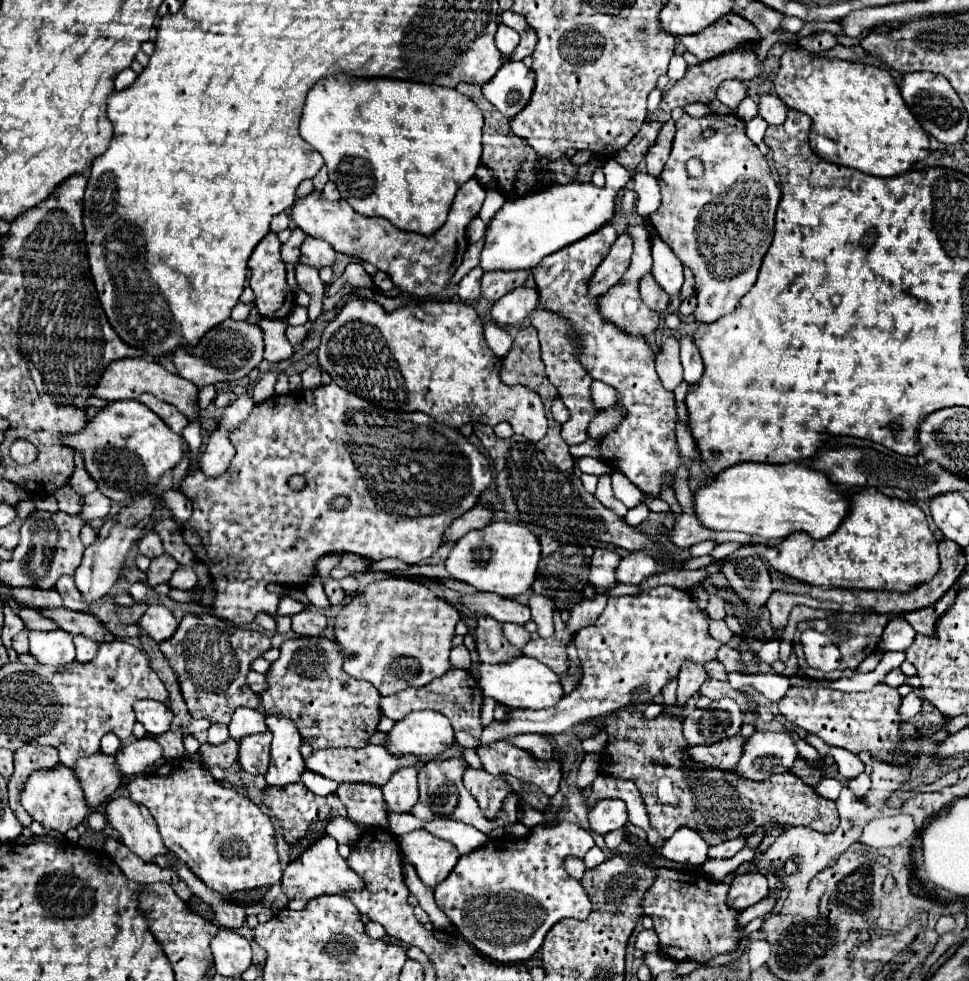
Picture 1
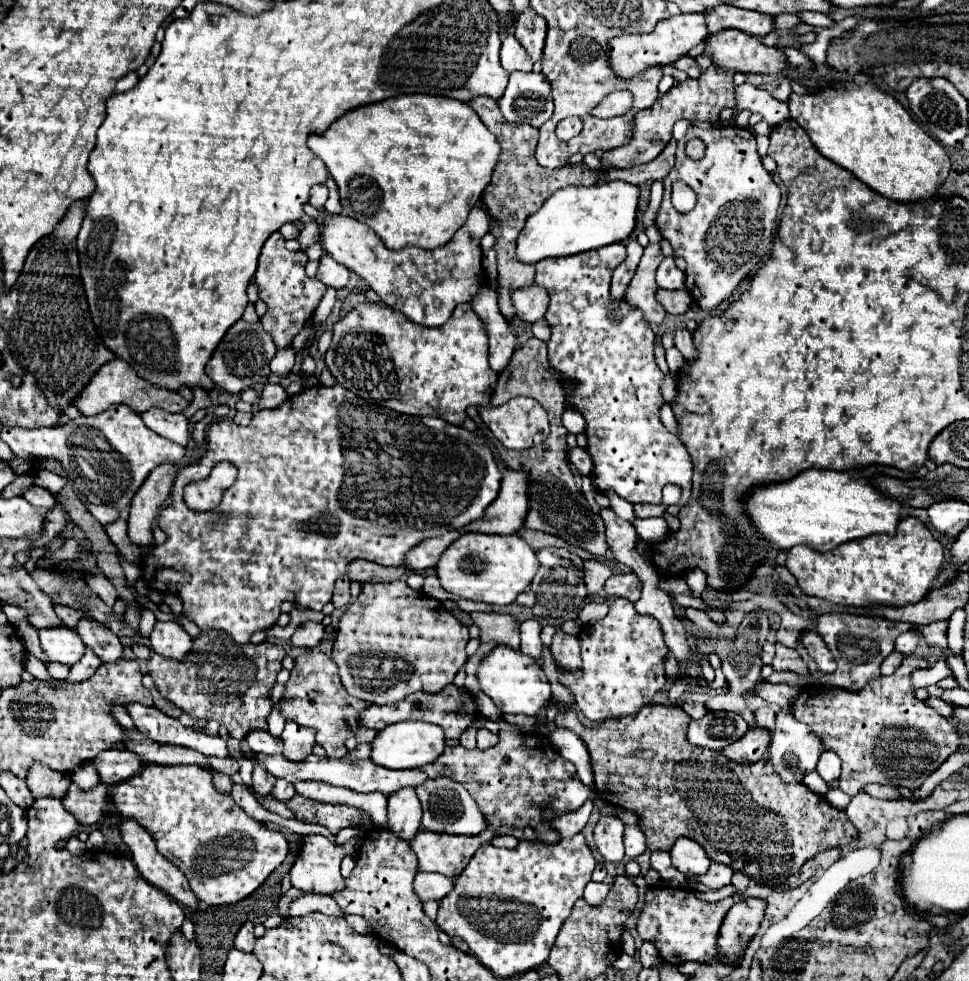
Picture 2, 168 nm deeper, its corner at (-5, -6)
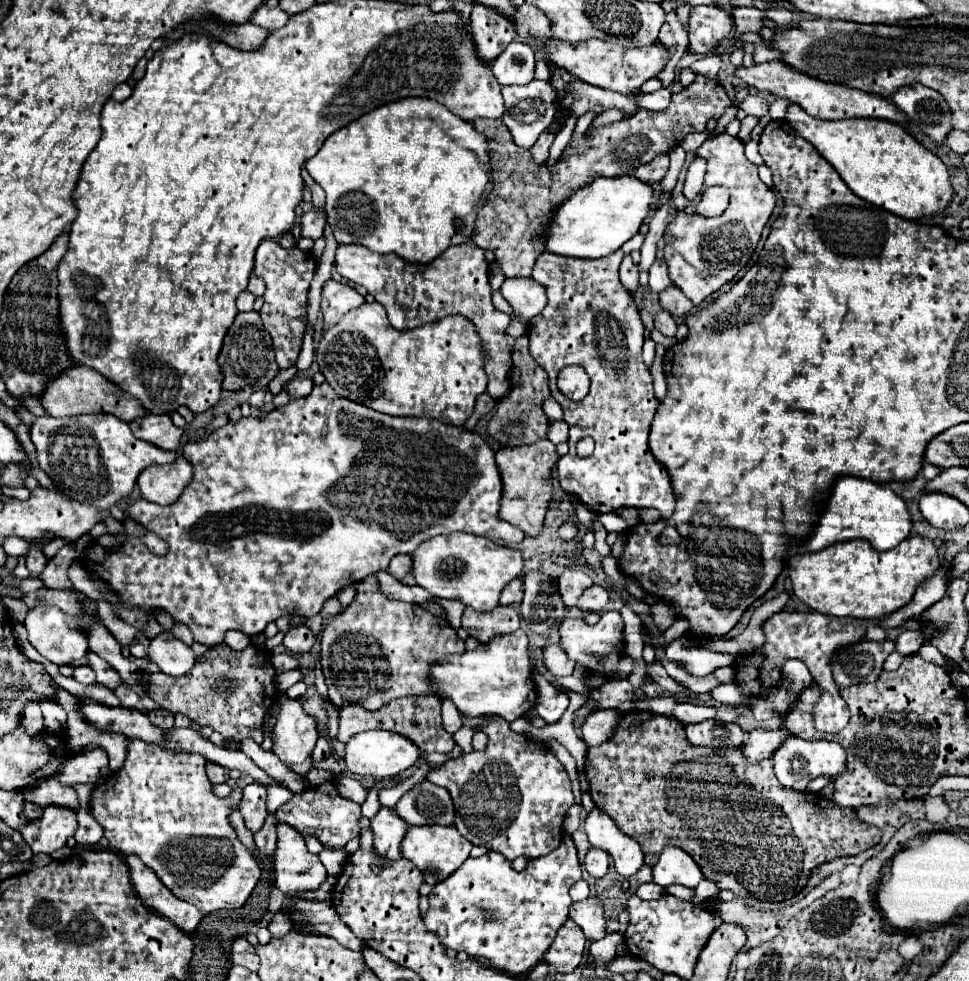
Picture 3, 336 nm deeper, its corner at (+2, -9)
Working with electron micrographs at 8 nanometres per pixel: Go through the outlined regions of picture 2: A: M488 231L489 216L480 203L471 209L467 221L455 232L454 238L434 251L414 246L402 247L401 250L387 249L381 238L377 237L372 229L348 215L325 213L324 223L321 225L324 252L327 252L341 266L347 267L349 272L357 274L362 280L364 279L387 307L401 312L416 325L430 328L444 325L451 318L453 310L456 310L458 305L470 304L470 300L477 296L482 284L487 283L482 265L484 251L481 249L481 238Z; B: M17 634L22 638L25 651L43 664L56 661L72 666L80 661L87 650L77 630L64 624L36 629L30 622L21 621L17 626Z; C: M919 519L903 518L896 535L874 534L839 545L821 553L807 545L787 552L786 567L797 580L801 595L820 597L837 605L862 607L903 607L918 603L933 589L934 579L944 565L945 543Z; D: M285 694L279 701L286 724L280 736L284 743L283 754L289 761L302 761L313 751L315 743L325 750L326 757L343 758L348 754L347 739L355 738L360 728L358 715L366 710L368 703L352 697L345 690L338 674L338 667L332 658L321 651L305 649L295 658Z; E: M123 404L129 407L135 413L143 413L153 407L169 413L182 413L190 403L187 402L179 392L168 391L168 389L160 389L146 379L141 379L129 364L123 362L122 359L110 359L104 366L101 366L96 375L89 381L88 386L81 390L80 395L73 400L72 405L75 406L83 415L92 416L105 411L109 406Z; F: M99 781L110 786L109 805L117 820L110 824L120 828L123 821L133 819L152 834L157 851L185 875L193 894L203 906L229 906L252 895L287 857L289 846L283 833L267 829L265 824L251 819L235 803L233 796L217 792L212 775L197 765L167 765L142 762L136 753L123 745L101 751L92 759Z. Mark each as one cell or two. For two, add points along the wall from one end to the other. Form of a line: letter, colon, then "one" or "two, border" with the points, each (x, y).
A: one
B: two, border (37, 629), (39, 646), (49, 661)
C: one
D: two, border (286, 720), (294, 720), (310, 727), (315, 732), (316, 742)
E: one
F: two, border (145, 763), (135, 774), (110, 786)

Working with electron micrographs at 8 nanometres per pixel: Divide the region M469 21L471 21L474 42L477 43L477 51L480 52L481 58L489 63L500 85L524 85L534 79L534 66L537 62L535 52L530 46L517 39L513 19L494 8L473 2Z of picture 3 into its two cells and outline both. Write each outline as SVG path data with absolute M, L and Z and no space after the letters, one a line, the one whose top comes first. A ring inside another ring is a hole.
M473 2L469 21L477 51L487 63L491 63L510 42L517 39L513 19L479 2Z
M515 39L489 66L500 85L524 85L535 77L535 62L535 52L530 46Z

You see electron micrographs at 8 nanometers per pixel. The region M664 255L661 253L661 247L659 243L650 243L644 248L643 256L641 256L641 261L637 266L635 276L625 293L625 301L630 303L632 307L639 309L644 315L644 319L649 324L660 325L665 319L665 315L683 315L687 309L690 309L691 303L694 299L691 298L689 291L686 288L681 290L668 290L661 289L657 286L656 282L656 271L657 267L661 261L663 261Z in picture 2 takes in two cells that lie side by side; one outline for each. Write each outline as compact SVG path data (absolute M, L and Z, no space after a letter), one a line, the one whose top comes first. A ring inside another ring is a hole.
M650 243L644 248L643 256L637 266L635 276L625 293L625 301L639 309L649 324L660 325L667 315L663 305L657 301L659 290L656 282L656 271L664 255L659 243Z
M659 288L659 290L657 290L656 298L657 301L663 305L667 314L670 313L670 315L683 315L687 309L690 309L691 303L694 302L694 299L691 298L691 295L686 288L681 290Z

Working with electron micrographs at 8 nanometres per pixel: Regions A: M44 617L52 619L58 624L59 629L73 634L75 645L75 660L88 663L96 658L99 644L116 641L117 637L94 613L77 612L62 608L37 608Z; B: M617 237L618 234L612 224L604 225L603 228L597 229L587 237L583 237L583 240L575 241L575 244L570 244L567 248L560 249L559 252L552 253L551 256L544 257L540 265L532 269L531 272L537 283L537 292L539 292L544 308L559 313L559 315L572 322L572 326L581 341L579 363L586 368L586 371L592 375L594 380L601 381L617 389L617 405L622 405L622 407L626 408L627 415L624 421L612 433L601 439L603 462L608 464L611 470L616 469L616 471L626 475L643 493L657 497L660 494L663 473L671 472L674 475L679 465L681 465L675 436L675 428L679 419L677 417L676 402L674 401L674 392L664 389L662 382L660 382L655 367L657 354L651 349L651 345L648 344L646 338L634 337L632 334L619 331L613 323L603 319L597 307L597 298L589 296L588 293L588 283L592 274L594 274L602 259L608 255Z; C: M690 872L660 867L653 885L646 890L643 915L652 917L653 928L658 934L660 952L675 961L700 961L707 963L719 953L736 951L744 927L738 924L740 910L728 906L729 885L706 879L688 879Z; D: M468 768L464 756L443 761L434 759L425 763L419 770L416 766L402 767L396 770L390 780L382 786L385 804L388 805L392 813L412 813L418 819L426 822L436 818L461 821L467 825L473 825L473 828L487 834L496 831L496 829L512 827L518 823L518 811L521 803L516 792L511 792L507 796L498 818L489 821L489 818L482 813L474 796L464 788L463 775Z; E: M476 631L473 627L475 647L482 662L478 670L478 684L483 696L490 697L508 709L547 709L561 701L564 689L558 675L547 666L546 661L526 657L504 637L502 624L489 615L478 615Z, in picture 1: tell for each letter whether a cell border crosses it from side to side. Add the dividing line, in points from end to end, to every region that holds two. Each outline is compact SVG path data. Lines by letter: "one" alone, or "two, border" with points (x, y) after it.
A: two, border (73, 634), (84, 634), (99, 643)
B: one
C: one
D: two, border (418, 770), (418, 798), (409, 810), (410, 812)
E: two, border (522, 655), (500, 664), (485, 662), (482, 664)

